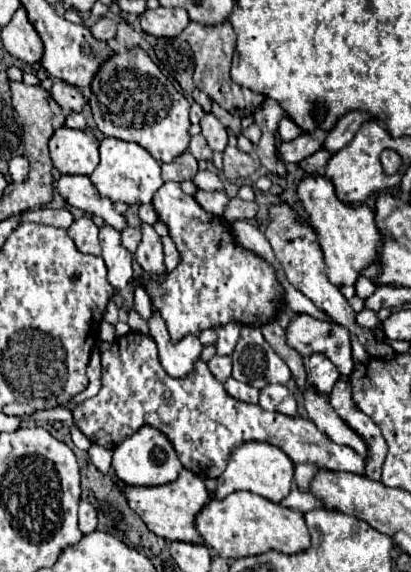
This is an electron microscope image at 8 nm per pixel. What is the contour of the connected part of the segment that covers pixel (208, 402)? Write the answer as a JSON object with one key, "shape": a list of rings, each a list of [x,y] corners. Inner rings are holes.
{"shape":[[[129,332],[127,336],[117,338],[113,346],[101,354],[101,366],[103,386],[99,394],[81,402],[73,410],[75,426],[93,444],[115,448],[141,426],[151,426],[167,436],[183,468],[201,478],[219,478],[233,450],[245,442],[273,444],[281,448],[293,464],[315,464],[317,468],[335,472],[365,472],[363,456],[349,446],[335,444],[315,426],[313,420],[267,412],[261,406],[231,398],[223,384],[213,378],[203,360],[197,360],[193,372],[185,378],[169,378],[157,358],[157,346],[151,336]]]}

